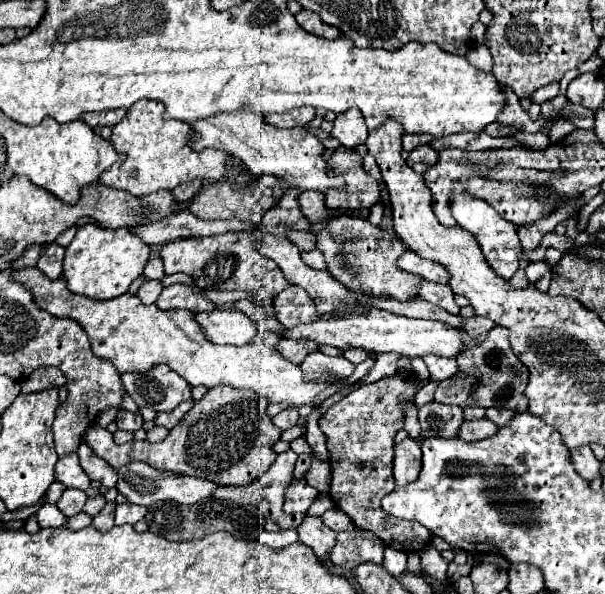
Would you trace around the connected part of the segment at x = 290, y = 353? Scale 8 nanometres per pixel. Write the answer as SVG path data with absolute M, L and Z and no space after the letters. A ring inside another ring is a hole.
M279 339L279 343L273 347L279 355L283 355L285 359L289 359L291 363L301 363L303 359L305 359L305 355L309 353L309 351L317 351L317 347L319 345L315 345L315 343L309 343L309 341L293 341L293 339Z

